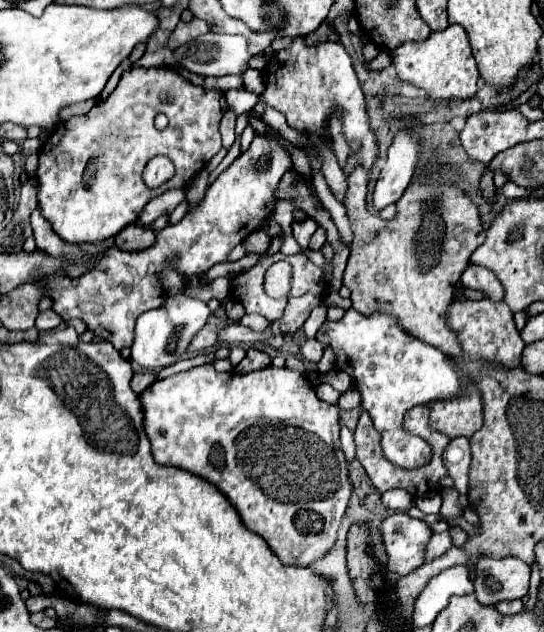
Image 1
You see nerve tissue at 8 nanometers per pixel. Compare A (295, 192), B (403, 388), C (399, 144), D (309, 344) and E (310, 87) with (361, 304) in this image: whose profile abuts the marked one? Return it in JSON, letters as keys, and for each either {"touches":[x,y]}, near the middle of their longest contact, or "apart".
{"A":{"touches":[345,266]},"B":{"touches":[404,329]},"C":{"touches":[404,191]},"D":"apart","E":{"touches":[358,165]}}

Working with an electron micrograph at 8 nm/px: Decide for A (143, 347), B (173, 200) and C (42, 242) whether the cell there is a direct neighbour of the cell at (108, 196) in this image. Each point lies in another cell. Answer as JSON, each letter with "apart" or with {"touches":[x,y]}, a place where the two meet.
{"A":"apart","B":{"touches":[157,196]},"C":{"touches":[54,230]}}

